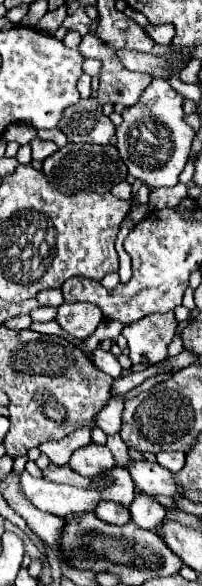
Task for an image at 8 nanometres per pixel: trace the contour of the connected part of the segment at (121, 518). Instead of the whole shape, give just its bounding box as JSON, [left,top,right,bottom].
[96,501,130,525]

